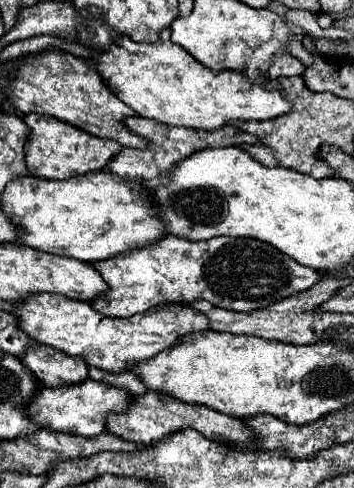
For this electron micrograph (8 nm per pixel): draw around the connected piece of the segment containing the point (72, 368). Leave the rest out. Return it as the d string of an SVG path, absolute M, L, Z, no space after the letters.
M31 345L21 361L45 387L83 383L89 371L87 363L79 357L69 357L47 345Z

